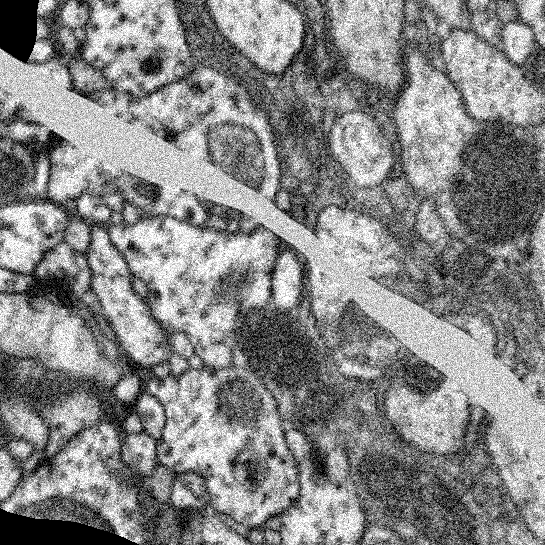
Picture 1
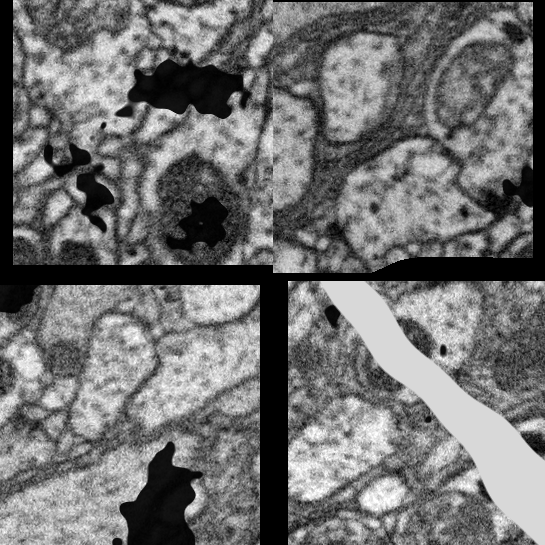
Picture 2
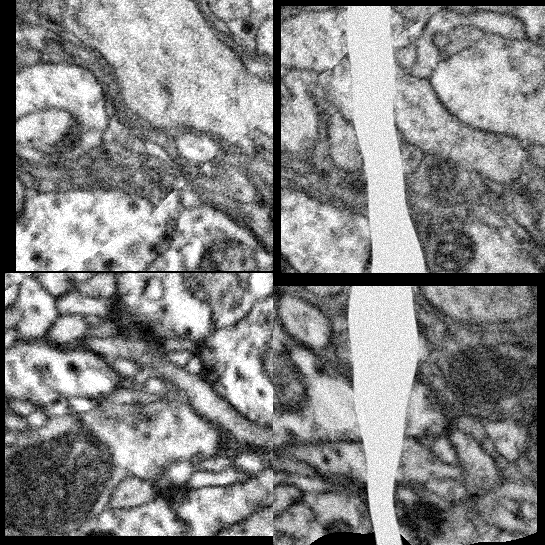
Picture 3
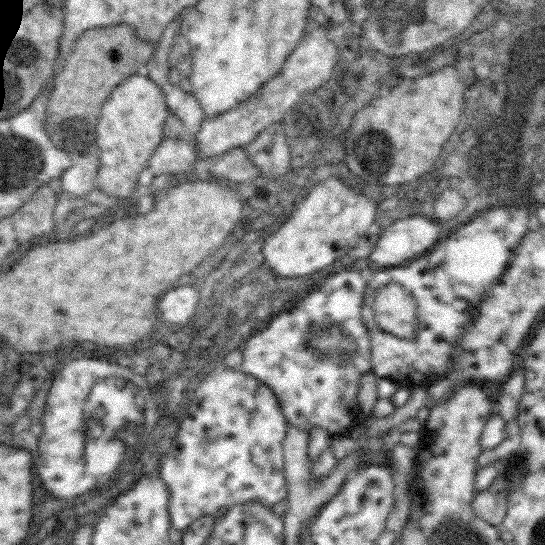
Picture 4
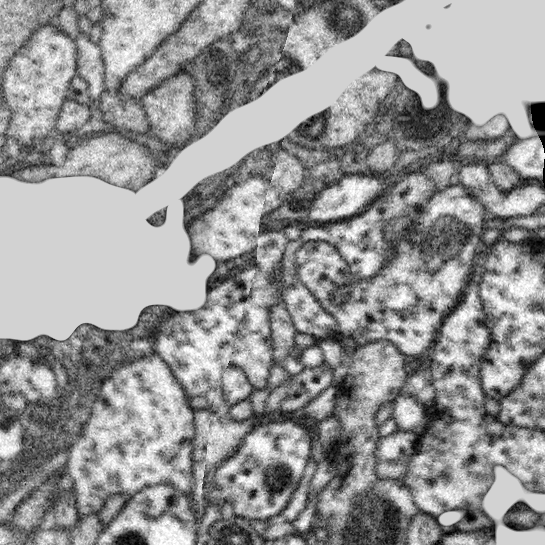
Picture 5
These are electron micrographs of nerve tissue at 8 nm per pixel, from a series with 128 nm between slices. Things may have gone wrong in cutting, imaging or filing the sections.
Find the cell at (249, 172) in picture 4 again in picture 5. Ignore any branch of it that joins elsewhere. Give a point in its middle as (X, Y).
(129, 115)

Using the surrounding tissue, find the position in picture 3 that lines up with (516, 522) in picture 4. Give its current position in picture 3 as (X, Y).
(119, 518)

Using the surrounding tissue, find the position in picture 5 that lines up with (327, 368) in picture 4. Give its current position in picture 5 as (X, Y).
(249, 323)

